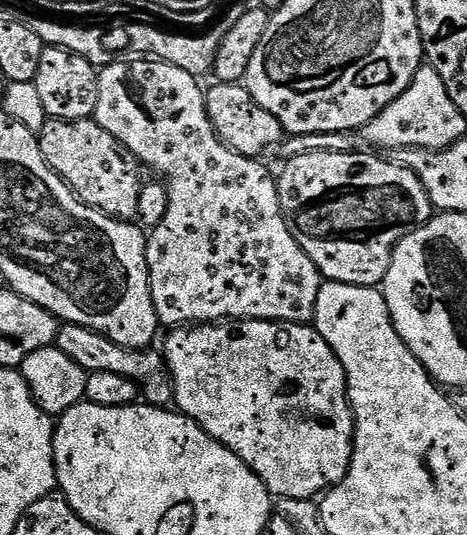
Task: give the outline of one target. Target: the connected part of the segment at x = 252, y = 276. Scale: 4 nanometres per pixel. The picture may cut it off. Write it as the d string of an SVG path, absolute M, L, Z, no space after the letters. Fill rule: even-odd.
M126 57L121 61L115 61L113 63L105 64L98 72L98 92L96 93L96 109L92 116L95 123L100 124L104 129L108 129L108 133L112 133L112 137L116 137L116 141L120 141L124 146L138 158L139 164L146 164L157 171L157 174L161 176L168 189L168 213L164 215L164 221L156 228L153 228L149 232L146 241L146 260L148 261L148 273L150 274L150 288L152 289L152 305L156 309L156 317L159 324L166 329L185 329L191 325L218 325L223 321L241 321L244 319L267 319L270 323L281 323L283 325L287 323L301 323L303 325L309 324L314 317L314 310L316 309L316 303L318 301L318 294L322 288L324 282L322 275L316 269L316 265L312 261L312 257L308 257L308 253L304 253L304 249L296 241L296 237L291 233L289 225L286 223L286 215L282 211L280 205L280 197L278 196L278 185L275 176L270 176L268 168L262 164L257 158L249 155L240 155L232 150L226 143L222 142L221 137L216 133L216 129L212 125L212 121L208 117L208 109L206 108L206 91L204 87L201 87L199 80L192 73L188 73L184 69L180 69L176 65L171 63L164 63L161 61L155 61L150 57Z

